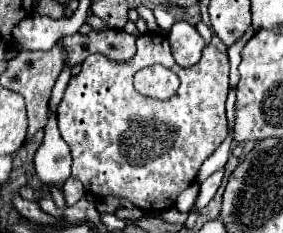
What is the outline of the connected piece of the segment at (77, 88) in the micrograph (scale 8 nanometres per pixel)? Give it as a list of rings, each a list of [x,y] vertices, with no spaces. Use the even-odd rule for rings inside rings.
[[[141,34],[137,42],[137,52],[127,62],[113,62],[103,54],[91,54],[83,62],[77,76],[71,76],[63,100],[57,108],[57,122],[63,140],[69,144],[73,154],[73,178],[83,182],[83,188],[95,200],[105,200],[107,196],[123,198],[145,212],[161,212],[175,206],[177,196],[187,190],[201,168],[201,164],[219,148],[227,136],[225,118],[225,98],[229,92],[229,58],[221,54],[215,46],[205,46],[201,60],[193,68],[181,68],[173,56],[171,46],[163,34]],[[153,64],[163,64],[173,70],[181,86],[177,94],[169,100],[153,100],[141,96],[133,88],[133,76],[137,70]]]

